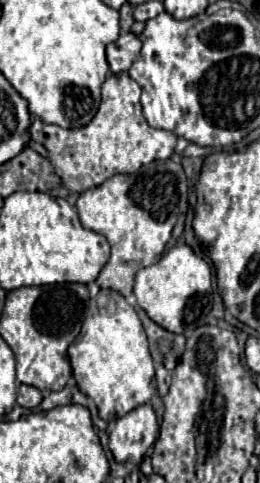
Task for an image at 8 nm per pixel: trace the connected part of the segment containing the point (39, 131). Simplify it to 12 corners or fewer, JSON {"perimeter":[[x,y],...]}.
{"perimeter":[[128,73],[102,83],[88,127],[35,117],[62,183],[76,193],[174,153],[146,123]]}

